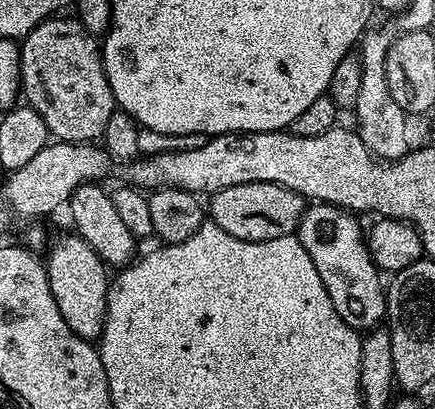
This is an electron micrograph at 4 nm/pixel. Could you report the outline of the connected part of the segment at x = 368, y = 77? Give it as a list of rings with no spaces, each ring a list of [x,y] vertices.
[[[367,31],[360,41],[358,61],[362,67],[360,74],[360,95],[356,97],[356,106],[352,116],[358,125],[358,137],[368,146],[375,158],[384,161],[399,160],[411,151],[410,132],[406,129],[408,113],[396,106],[396,98],[392,98],[392,90],[388,90],[388,74],[386,73],[386,55],[390,49],[391,33]]]

